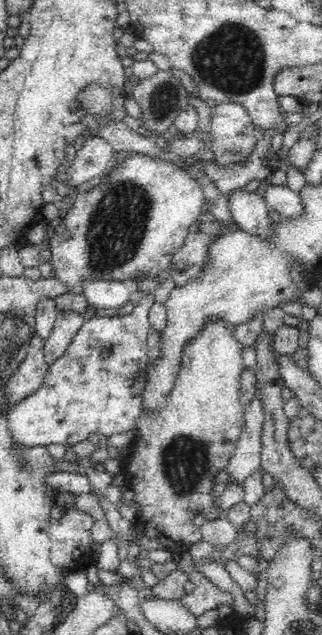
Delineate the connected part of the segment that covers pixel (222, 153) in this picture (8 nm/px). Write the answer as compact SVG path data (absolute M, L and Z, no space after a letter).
M235 102L213 103L210 135L214 162L220 166L246 160L256 144L254 123L246 108Z

